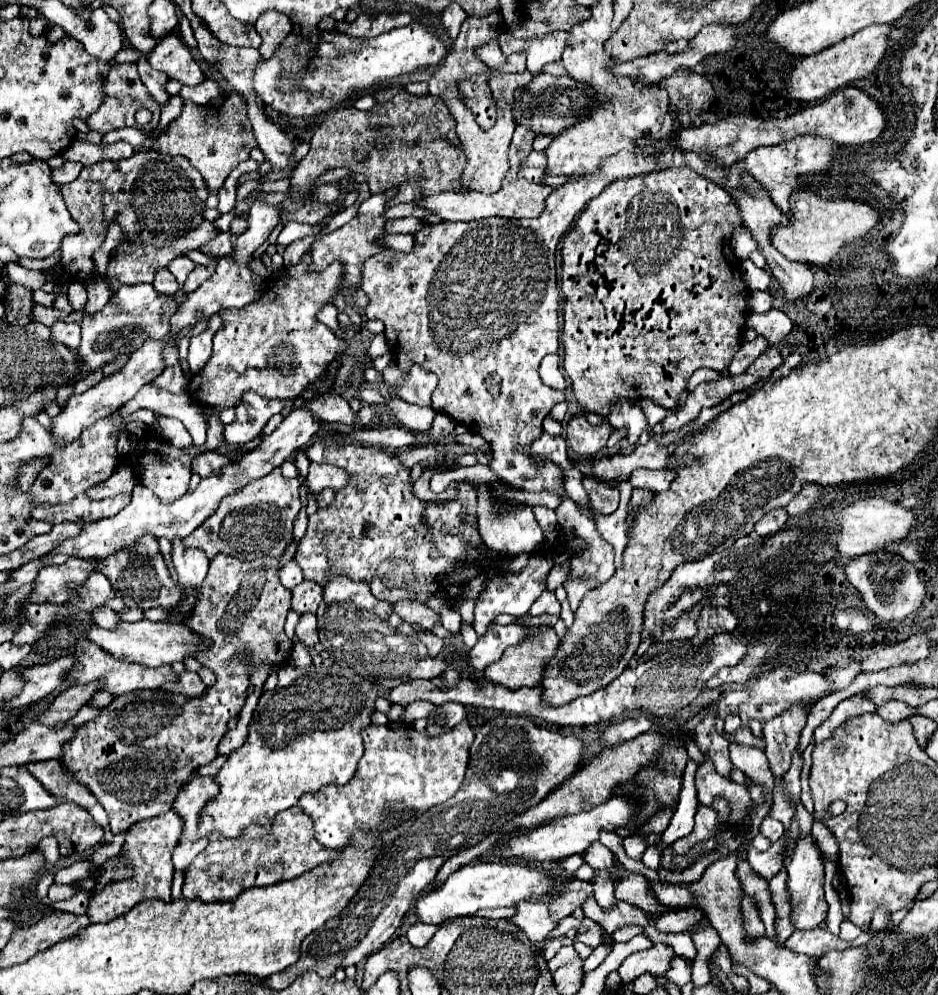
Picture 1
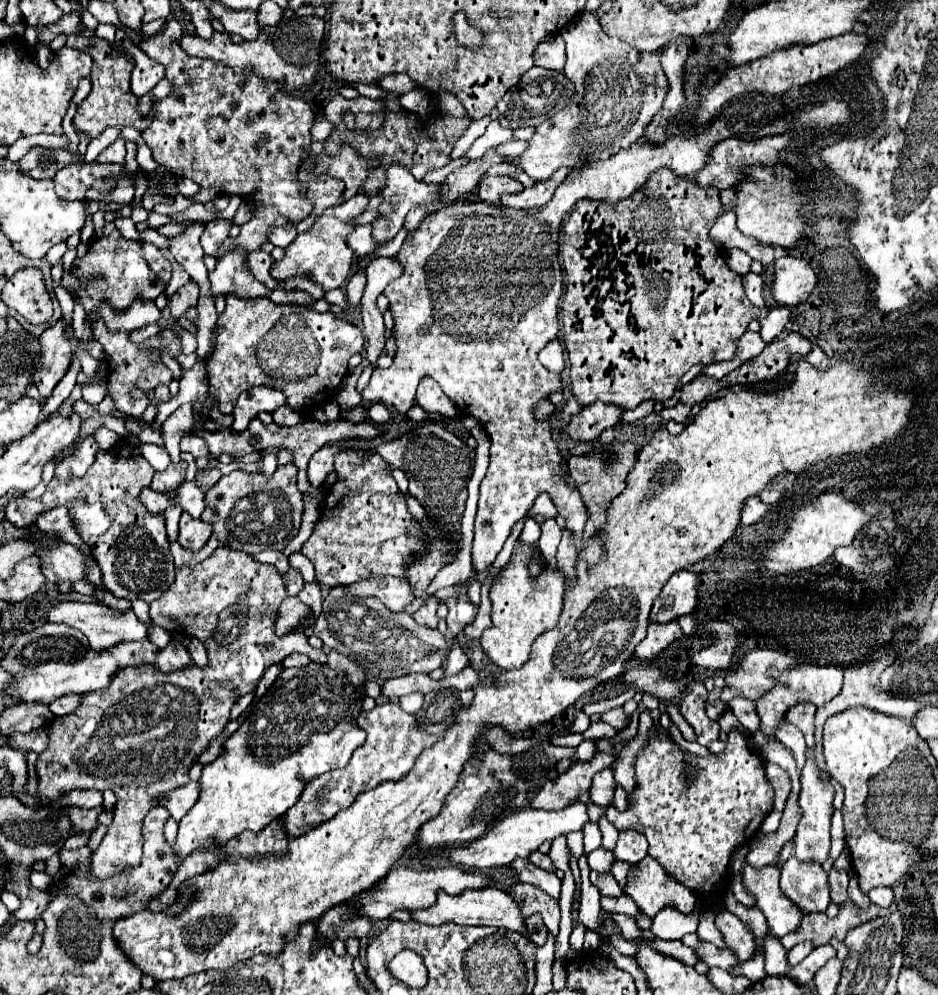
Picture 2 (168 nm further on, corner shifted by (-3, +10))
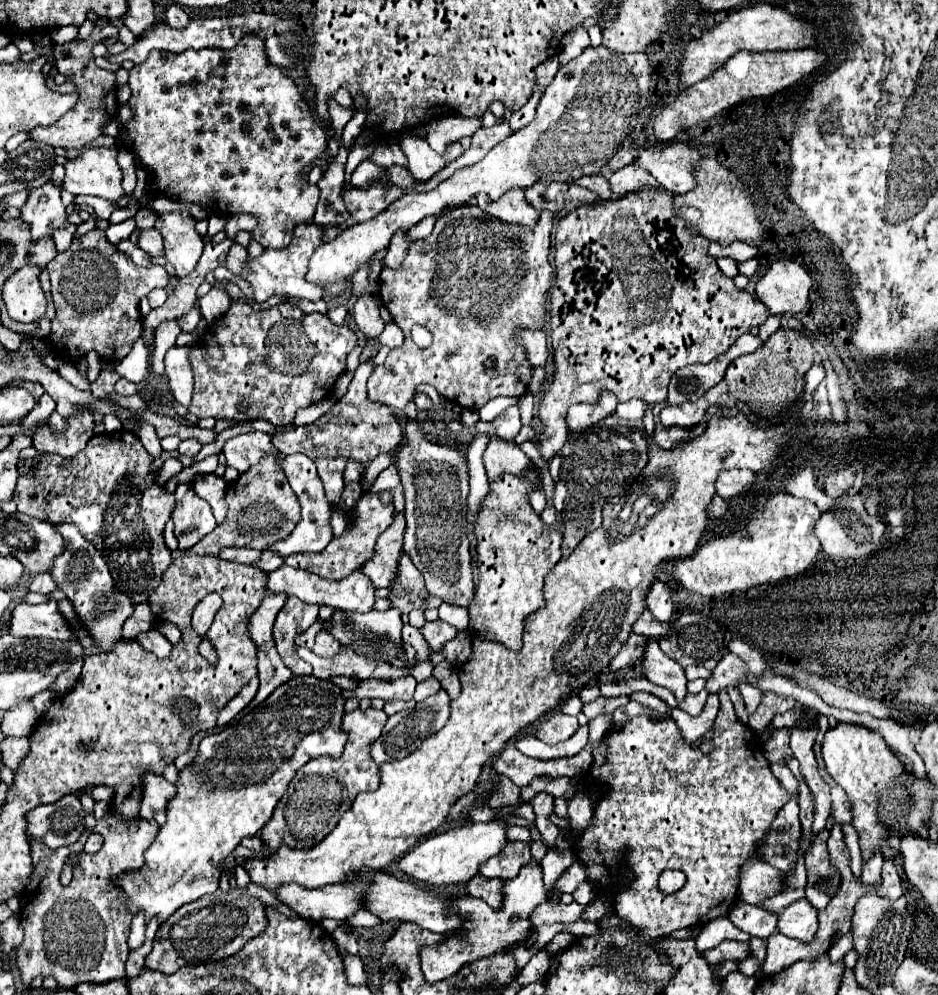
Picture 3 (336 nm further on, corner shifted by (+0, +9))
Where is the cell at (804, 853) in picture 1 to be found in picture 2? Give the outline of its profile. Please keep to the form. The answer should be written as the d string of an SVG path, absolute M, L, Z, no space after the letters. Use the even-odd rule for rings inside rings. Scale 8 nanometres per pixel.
M813 751L805 753L805 765L801 769L801 795L799 805L803 809L803 819L797 827L795 835L795 857L801 861L819 861L823 863L829 855L829 827L831 827L831 815L833 815L833 787L829 783L821 781L821 769L815 763Z

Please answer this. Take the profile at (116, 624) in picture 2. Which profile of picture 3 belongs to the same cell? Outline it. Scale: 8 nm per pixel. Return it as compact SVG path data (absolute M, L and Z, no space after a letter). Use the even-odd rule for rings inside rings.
M56 602L48 604L18 604L10 620L12 636L74 640L74 630L58 610Z

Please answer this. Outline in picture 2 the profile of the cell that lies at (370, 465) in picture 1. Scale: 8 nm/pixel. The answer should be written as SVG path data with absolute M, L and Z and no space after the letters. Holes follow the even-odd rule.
M345 449L335 457L335 471L339 475L339 481L329 489L325 497L323 515L317 521L309 541L301 547L301 553L315 565L317 581L327 587L337 587L343 583L351 585L359 579L377 575L405 577L407 565L415 559L413 555L423 553L425 543L419 523L407 511L405 495L399 491L393 475L387 471L387 463L379 455L371 455L365 461L361 461L357 449Z

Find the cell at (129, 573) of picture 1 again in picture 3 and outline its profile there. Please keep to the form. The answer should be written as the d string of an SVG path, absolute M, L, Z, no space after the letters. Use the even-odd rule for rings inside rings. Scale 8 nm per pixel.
M104 432L92 436L88 446L72 458L44 454L30 474L20 476L12 500L18 512L30 518L58 524L58 514L66 514L82 536L104 556L114 584L134 604L148 602L160 584L172 556L164 544L164 526L176 506L174 492L154 482L154 458L146 452L134 432Z

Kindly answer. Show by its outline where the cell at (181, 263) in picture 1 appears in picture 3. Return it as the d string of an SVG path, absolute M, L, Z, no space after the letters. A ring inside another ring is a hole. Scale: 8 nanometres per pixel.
M156 288L147 296L151 309L159 308L167 300L168 295L163 288Z

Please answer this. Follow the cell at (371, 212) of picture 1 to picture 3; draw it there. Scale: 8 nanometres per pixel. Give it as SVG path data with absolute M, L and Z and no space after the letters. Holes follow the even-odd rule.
M310 222L310 224L300 224L300 228L296 228L292 244L288 244L282 250L274 250L274 248L266 248L262 256L258 258L250 258L250 272L244 272L242 278L248 280L254 288L254 300L266 302L272 296L296 296L296 298L306 298L312 302L318 302L324 294L324 288L320 284L312 284L306 280L306 272L308 272L308 262L310 256L314 254L314 250L324 244L324 228Z

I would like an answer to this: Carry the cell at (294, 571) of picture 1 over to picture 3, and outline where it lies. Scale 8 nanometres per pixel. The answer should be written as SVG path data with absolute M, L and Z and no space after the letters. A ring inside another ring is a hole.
M226 548L218 556L224 560L230 560L230 562L236 562L236 564L256 564L262 554L256 550L250 550L250 548Z

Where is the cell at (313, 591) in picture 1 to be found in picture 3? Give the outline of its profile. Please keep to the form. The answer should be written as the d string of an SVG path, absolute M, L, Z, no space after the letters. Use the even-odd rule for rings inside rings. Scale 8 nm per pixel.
M290 596L286 600L284 608L280 610L280 616L276 618L276 628L274 628L276 648L278 648L280 658L292 670L294 676L312 674L312 666L306 664L304 660L300 660L294 652L296 650L294 636L296 636L298 628L306 630L316 622L318 608L320 608L318 604L308 604L308 602L302 602L300 598L296 598L296 596Z

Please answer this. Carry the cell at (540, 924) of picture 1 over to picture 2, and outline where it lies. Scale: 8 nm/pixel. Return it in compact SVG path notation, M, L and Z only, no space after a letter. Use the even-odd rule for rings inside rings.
M487 887L487 889L473 889L463 891L459 895L445 895L439 891L437 903L423 909L423 911L409 911L411 919L423 925L443 925L443 923L457 923L457 925L479 925L479 927L501 927L509 931L523 931L525 917L519 911L519 905L509 897L507 891Z

